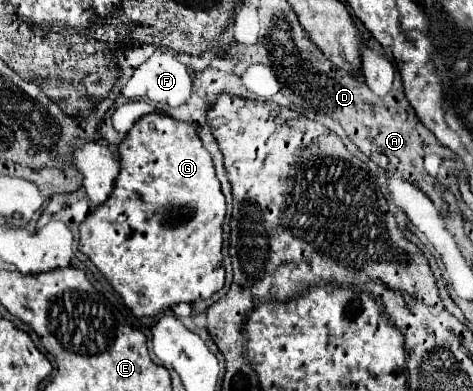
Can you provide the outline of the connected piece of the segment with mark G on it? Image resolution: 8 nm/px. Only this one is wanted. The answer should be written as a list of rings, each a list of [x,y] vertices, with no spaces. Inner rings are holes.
[[[160,113],[140,117],[118,145],[120,173],[106,203],[98,205],[80,227],[80,251],[98,267],[136,317],[150,317],[174,303],[210,299],[224,285],[222,223],[226,201],[214,175],[210,153],[190,123]]]

